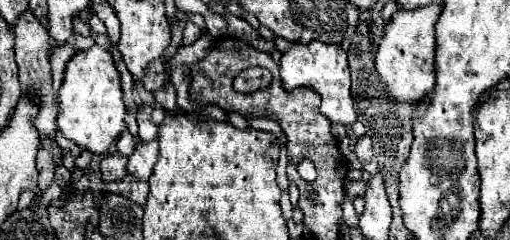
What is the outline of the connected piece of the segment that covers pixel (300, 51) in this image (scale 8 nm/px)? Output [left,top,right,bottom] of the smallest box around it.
[280,40,356,126]

